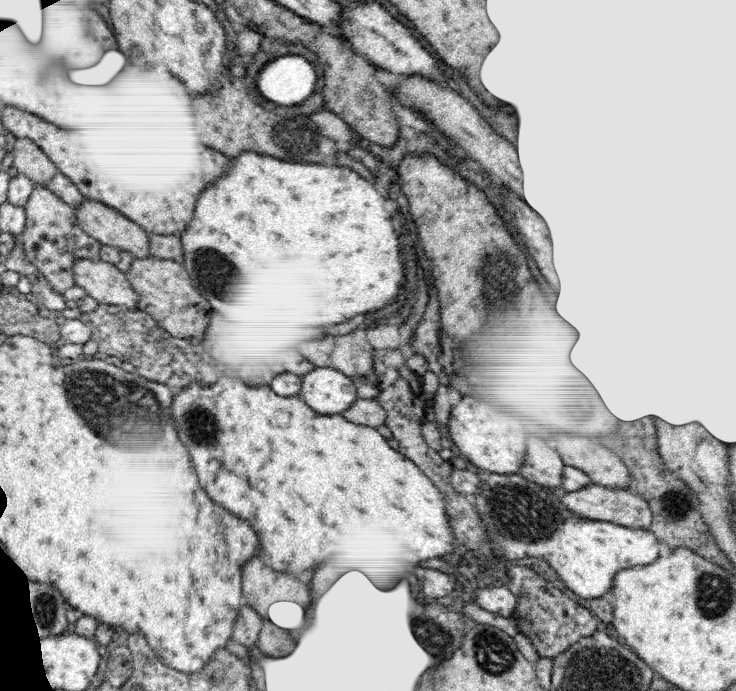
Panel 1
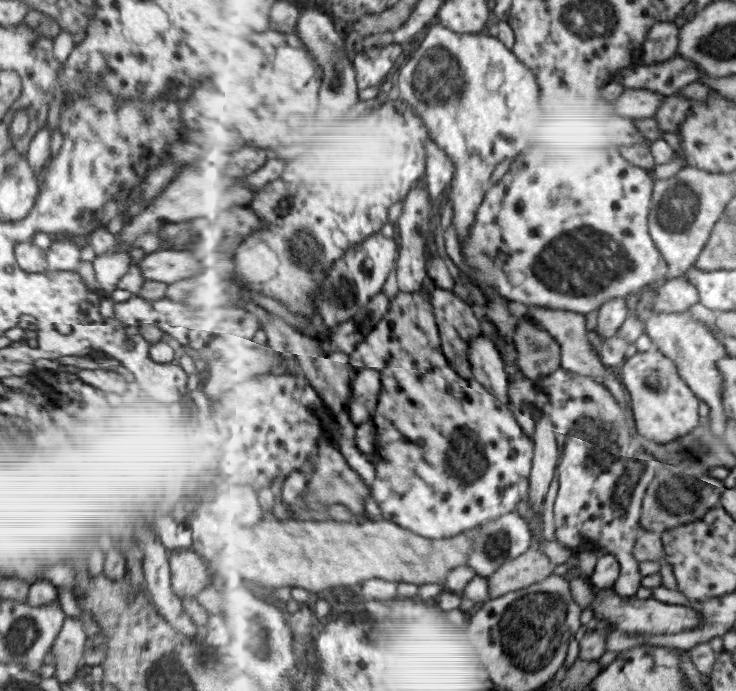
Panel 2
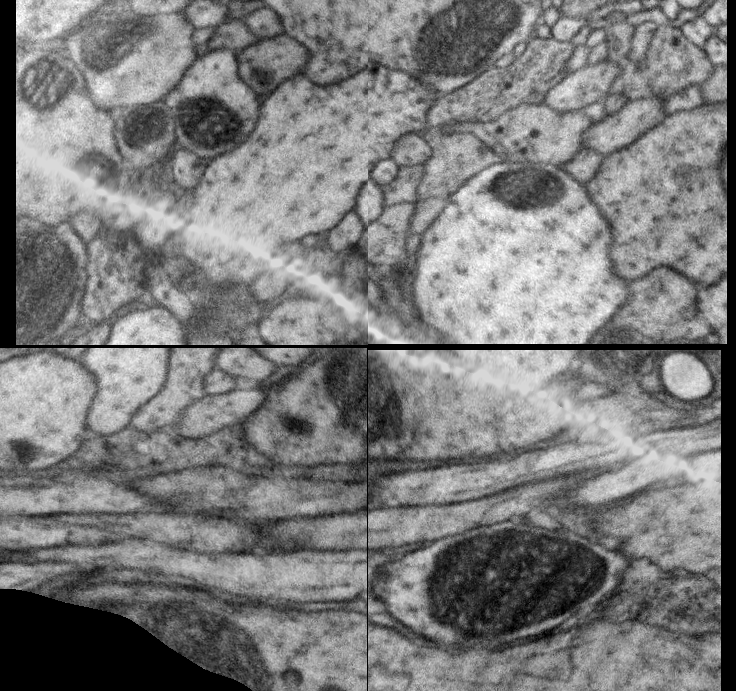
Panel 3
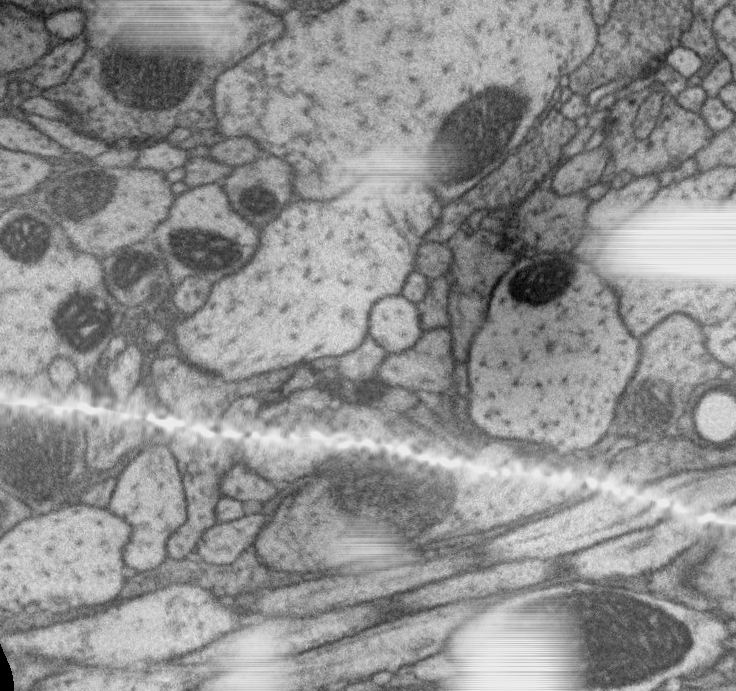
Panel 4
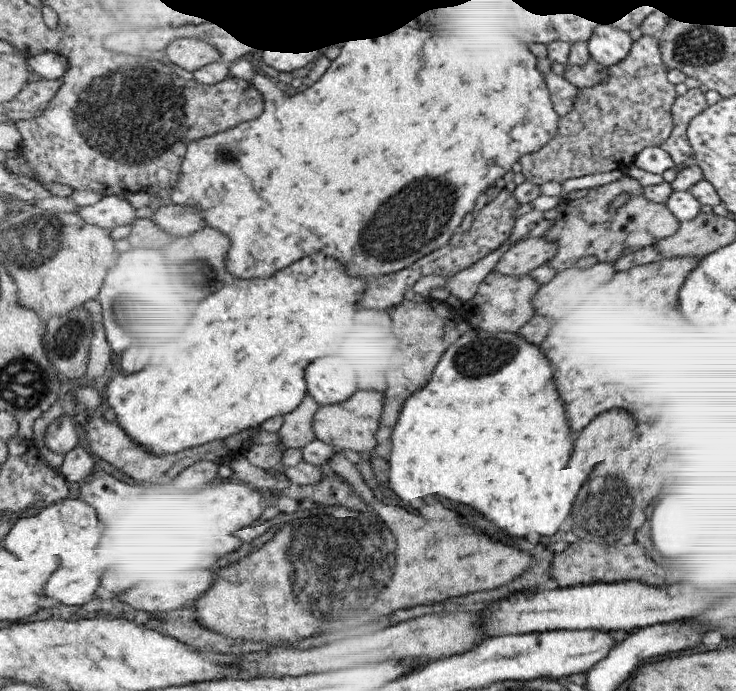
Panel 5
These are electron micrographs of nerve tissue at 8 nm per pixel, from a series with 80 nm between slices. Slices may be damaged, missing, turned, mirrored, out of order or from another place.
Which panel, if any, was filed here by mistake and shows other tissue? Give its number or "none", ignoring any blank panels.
2

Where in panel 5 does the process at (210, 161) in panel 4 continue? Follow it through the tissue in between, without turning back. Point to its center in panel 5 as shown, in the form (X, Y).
(147, 234)

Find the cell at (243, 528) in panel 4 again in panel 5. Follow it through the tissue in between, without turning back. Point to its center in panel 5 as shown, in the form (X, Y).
(166, 591)

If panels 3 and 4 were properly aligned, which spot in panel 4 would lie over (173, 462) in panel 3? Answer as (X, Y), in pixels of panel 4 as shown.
(214, 588)

